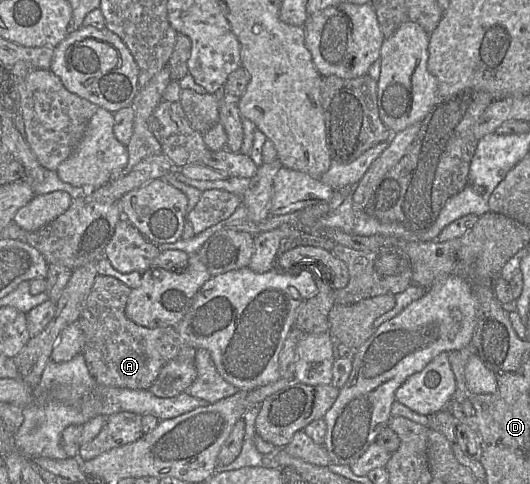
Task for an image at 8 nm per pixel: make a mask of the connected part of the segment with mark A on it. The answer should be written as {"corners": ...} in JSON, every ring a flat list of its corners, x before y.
{"corners":[[97,276,78,320,84,334,82,355,90,375,99,385,149,390,167,362,194,361,196,349,189,346,172,326,151,329,128,319,125,309,131,291,114,277]]}

